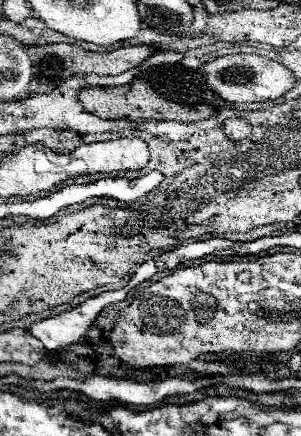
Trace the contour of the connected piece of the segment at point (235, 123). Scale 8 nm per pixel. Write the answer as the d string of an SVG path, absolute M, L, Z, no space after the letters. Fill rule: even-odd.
M234 116L234 118L228 118L228 120L224 122L224 132L226 132L226 136L228 136L230 140L238 142L238 140L248 138L248 136L252 134L252 124L250 124L248 120L244 120L244 118Z

